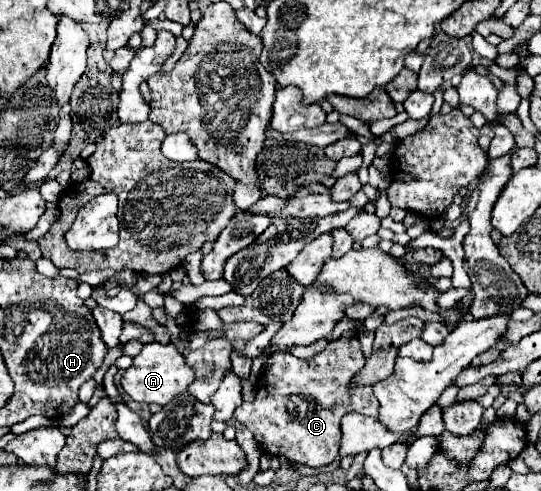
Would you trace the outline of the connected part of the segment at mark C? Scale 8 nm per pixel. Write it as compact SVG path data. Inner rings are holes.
M347 330L339 340L329 342L327 348L311 360L277 352L269 356L267 364L269 368L259 382L255 400L243 402L235 410L235 418L253 432L265 452L285 456L311 468L327 466L335 460L341 442L341 416L349 412L361 412L373 418L377 416L377 398L373 396L373 388L355 388L349 392L353 372L365 364L355 330Z

